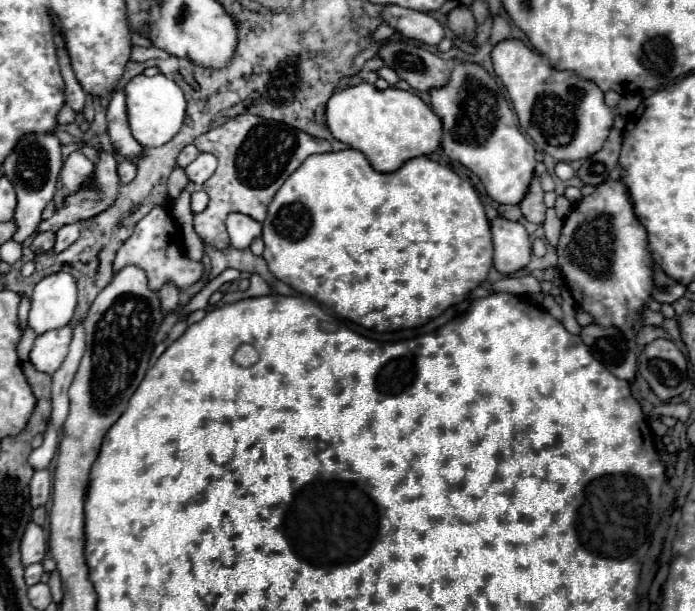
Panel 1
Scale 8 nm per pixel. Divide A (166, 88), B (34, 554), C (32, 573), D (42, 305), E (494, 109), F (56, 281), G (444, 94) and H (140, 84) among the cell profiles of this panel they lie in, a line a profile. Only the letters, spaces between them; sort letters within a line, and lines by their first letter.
A H
B
C
D F
E G

